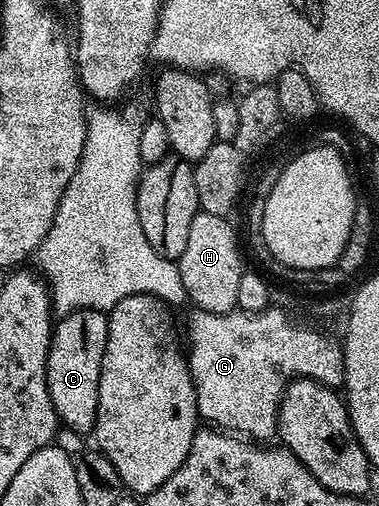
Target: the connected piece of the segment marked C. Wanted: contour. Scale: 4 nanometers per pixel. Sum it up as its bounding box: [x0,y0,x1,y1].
[46,310,108,436]

